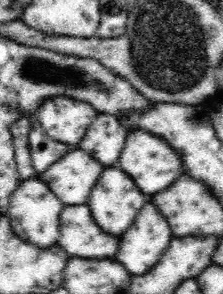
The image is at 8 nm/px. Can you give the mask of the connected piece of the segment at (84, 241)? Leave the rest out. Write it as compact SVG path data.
M87 204L64 206L59 219L61 227L57 244L70 256L94 256L94 258L116 256L120 240L102 234L102 230L92 220Z

